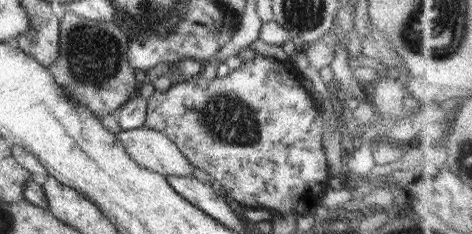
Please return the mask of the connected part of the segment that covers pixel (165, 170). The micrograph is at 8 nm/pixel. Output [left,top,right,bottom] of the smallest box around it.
[117,126,194,176]

